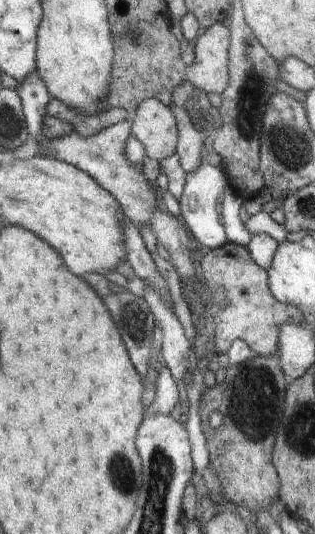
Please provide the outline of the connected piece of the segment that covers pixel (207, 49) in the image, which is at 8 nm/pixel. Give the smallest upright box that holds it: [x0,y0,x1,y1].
[188,22,230,94]

